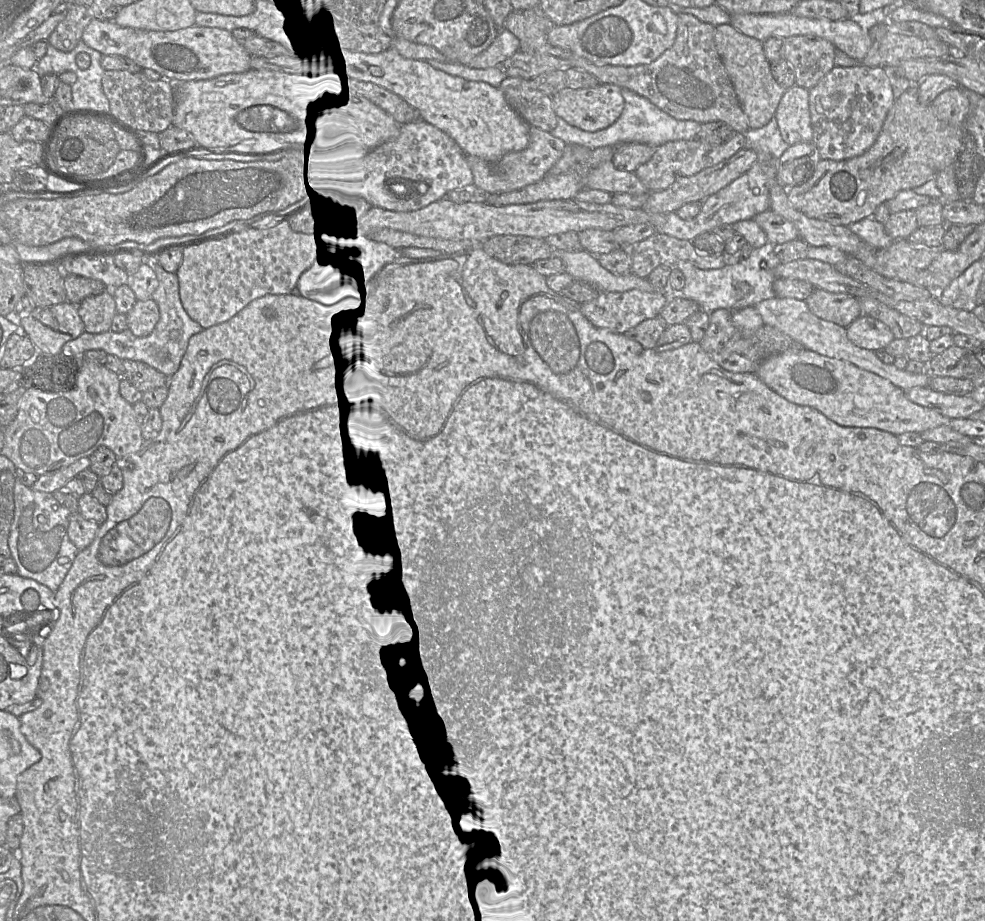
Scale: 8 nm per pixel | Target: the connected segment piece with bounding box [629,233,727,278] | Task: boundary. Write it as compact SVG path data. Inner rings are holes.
M654 234L649 238L629 248L632 257L632 273L641 278L649 274L660 265L675 267L679 261L687 261L699 269L709 270L723 267L727 264L727 256L702 254L696 250L692 241L680 240L665 234Z

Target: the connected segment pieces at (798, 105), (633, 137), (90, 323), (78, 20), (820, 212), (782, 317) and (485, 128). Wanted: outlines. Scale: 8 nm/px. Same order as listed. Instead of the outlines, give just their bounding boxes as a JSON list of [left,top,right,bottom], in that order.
[[774,85,812,145],[550,88,701,149],[78,289,117,333],[48,5,93,51],[787,84,963,227],[754,298,931,391],[332,45,530,162]]

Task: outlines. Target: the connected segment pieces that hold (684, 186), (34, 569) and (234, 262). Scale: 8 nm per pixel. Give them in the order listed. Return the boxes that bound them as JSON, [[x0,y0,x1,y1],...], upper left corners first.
[[643,148,757,213],[8,479,80,593],[175,218,328,329]]

